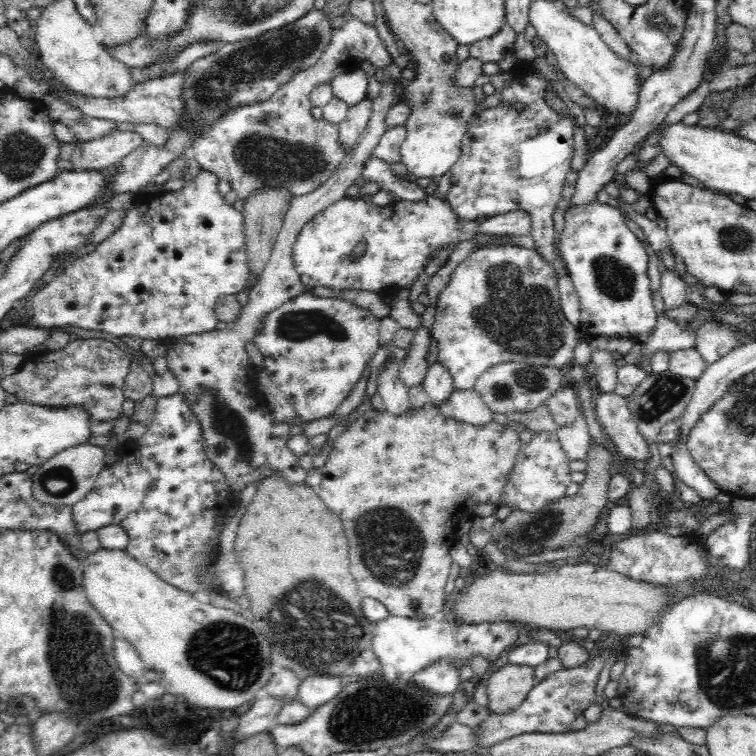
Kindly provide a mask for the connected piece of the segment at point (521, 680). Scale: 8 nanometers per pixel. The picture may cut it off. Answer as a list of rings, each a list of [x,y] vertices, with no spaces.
[[[507,664],[493,672],[484,681],[487,708],[491,714],[514,712],[526,698],[533,681],[533,667]]]

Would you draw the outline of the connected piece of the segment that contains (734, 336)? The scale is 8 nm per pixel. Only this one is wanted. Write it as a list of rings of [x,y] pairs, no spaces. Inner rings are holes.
[[[719,320],[706,322],[696,334],[694,349],[707,366],[714,365],[727,356],[740,346],[743,339],[738,328],[722,324]]]

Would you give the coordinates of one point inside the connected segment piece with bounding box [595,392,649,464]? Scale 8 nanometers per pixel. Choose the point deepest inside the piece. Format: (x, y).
(616, 420)

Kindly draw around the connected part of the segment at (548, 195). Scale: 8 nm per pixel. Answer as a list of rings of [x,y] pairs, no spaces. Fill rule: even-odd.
[[[521,65],[519,70],[513,71],[513,81],[511,85],[501,94],[502,103],[496,107],[490,107],[484,109],[481,113],[477,115],[477,118],[471,123],[470,128],[466,131],[464,135],[464,139],[461,145],[461,155],[458,159],[457,163],[453,164],[453,167],[450,168],[450,174],[452,174],[451,179],[451,188],[445,197],[445,199],[452,205],[454,212],[458,214],[458,217],[466,220],[476,220],[480,216],[493,217],[498,213],[505,213],[511,210],[525,210],[530,216],[530,227],[528,228],[528,232],[530,233],[532,240],[534,241],[533,249],[537,252],[537,255],[541,257],[542,260],[545,260],[547,264],[551,266],[552,272],[555,276],[555,287],[558,291],[558,296],[560,297],[560,308],[562,314],[566,317],[566,320],[576,327],[578,330],[580,329],[579,322],[581,319],[581,302],[579,296],[577,295],[576,289],[572,284],[571,278],[567,273],[566,267],[563,265],[561,258],[559,257],[558,251],[555,249],[555,234],[556,230],[554,229],[554,220],[552,219],[552,215],[554,214],[554,209],[556,208],[556,203],[562,197],[560,196],[560,192],[562,190],[562,186],[564,184],[564,180],[566,178],[566,173],[568,172],[568,168],[571,167],[572,158],[574,154],[573,148],[573,135],[572,135],[572,121],[570,119],[566,119],[565,117],[560,117],[558,113],[550,109],[548,105],[546,105],[546,101],[544,101],[544,91],[546,88],[549,88],[549,85],[544,79],[535,79],[532,76],[541,76],[539,74],[531,74],[530,67],[528,65]],[[510,102],[522,102],[522,104],[526,104],[527,109],[523,113],[516,113],[516,111],[510,109],[508,104]]]

